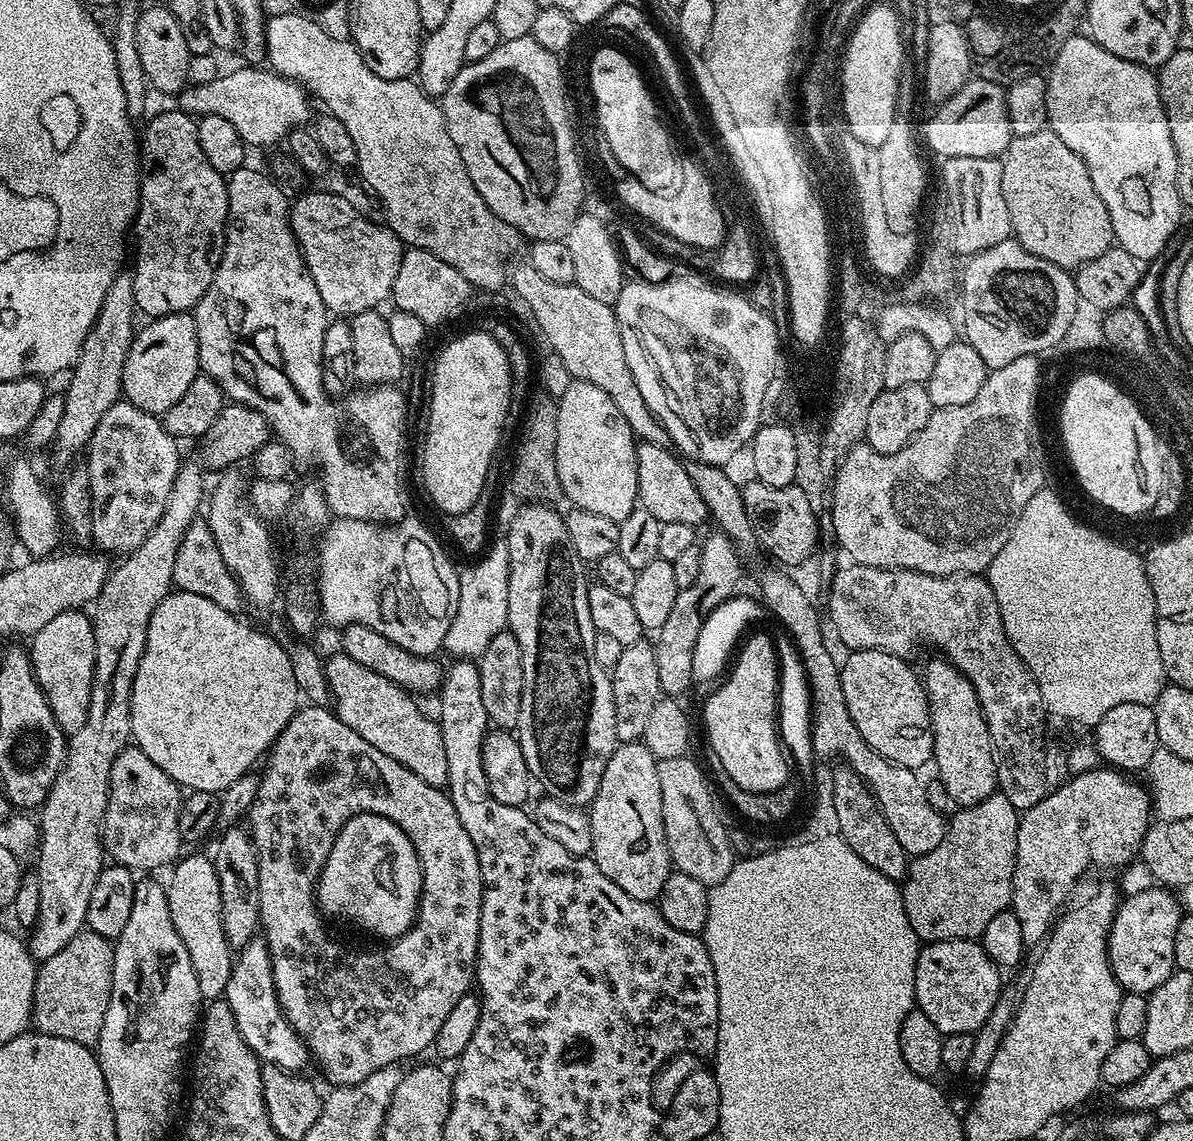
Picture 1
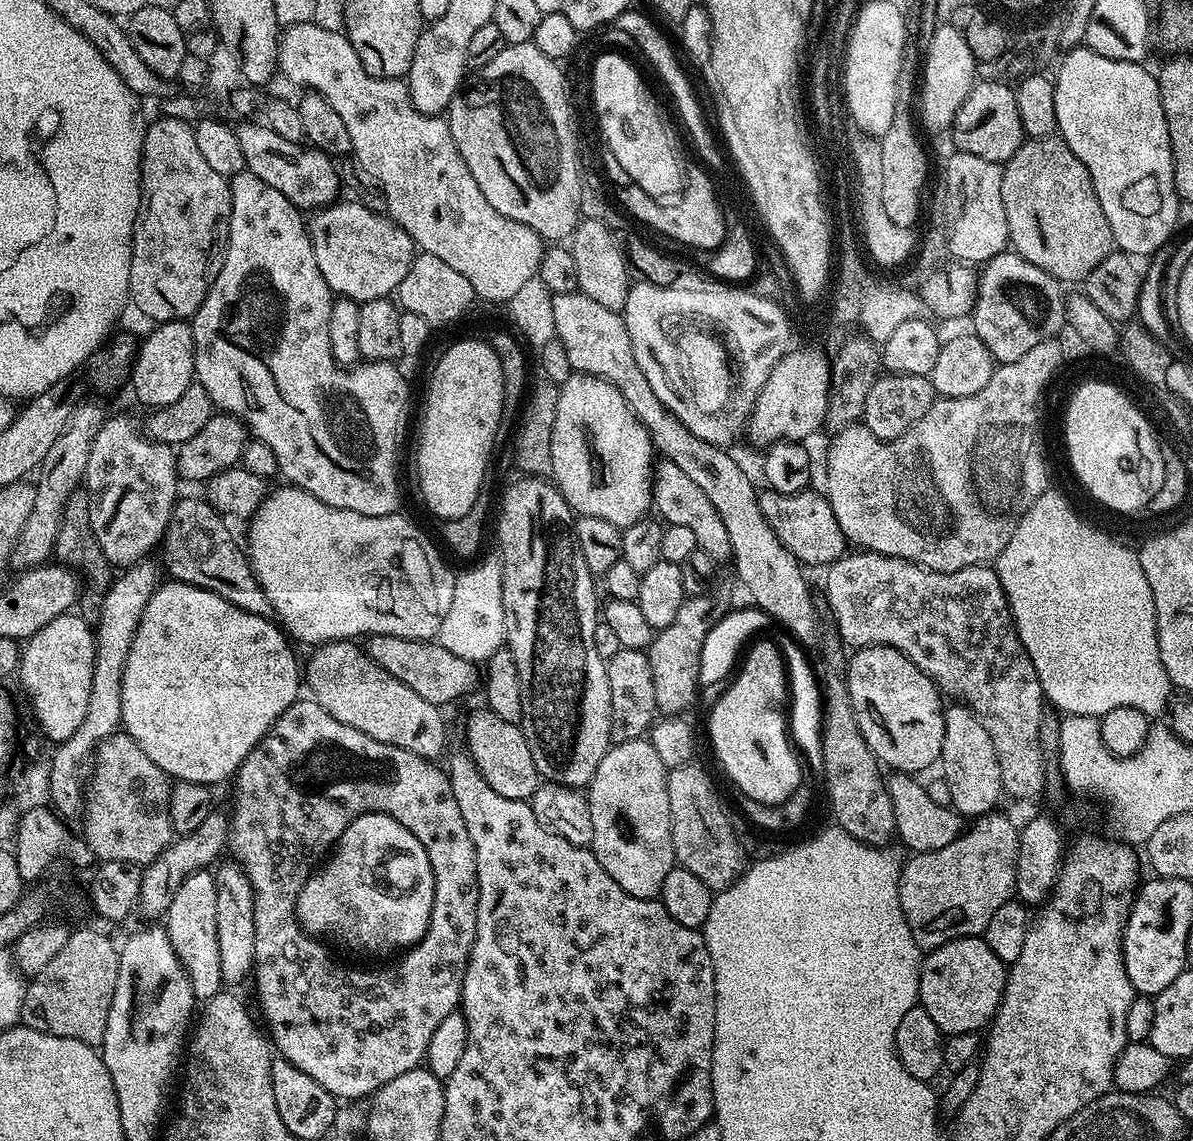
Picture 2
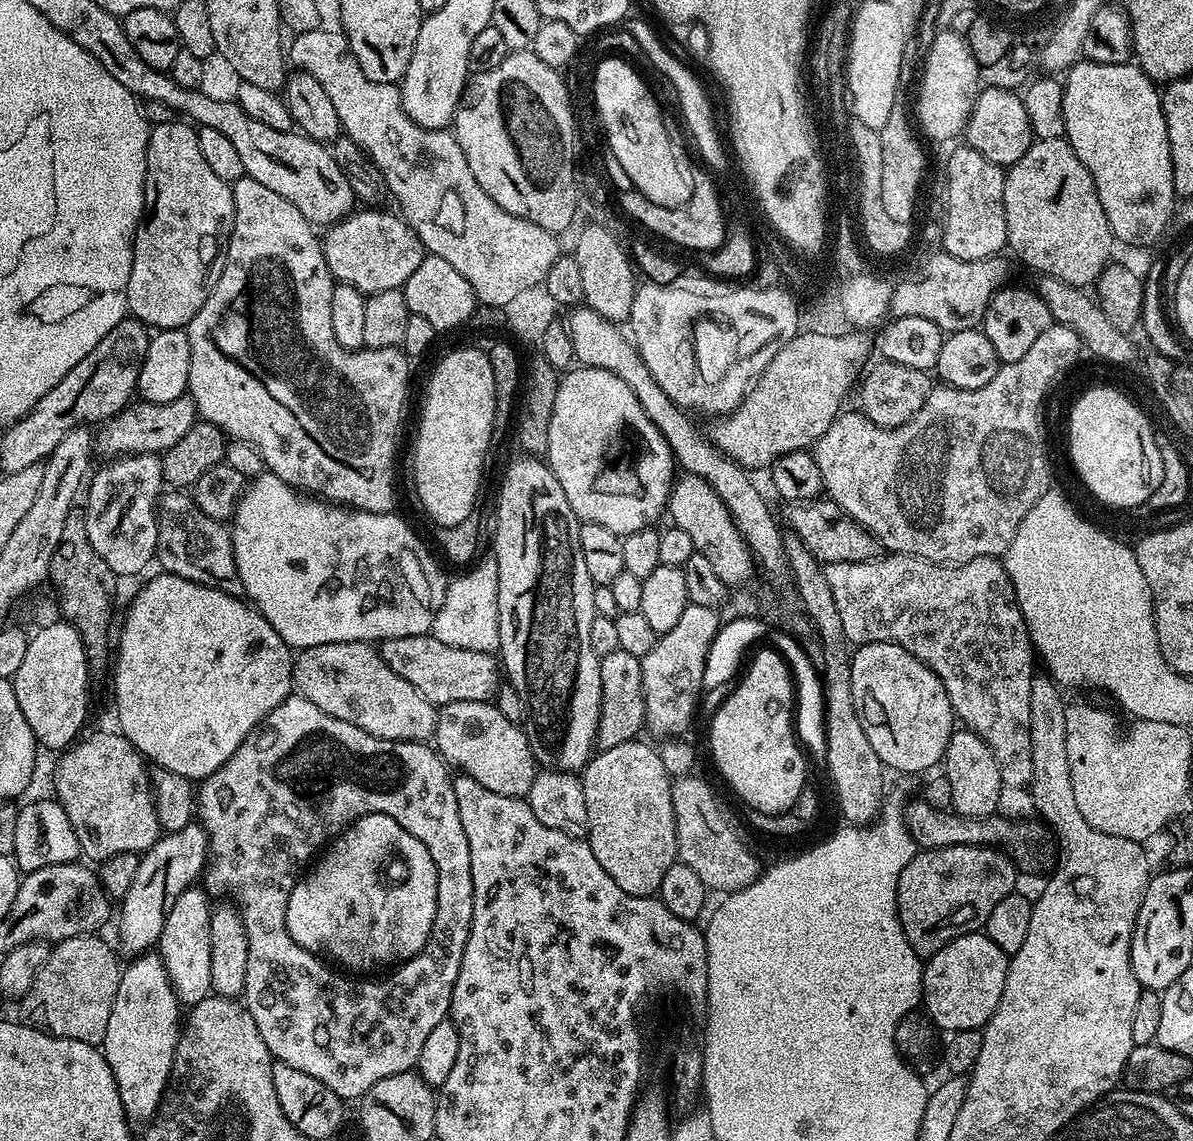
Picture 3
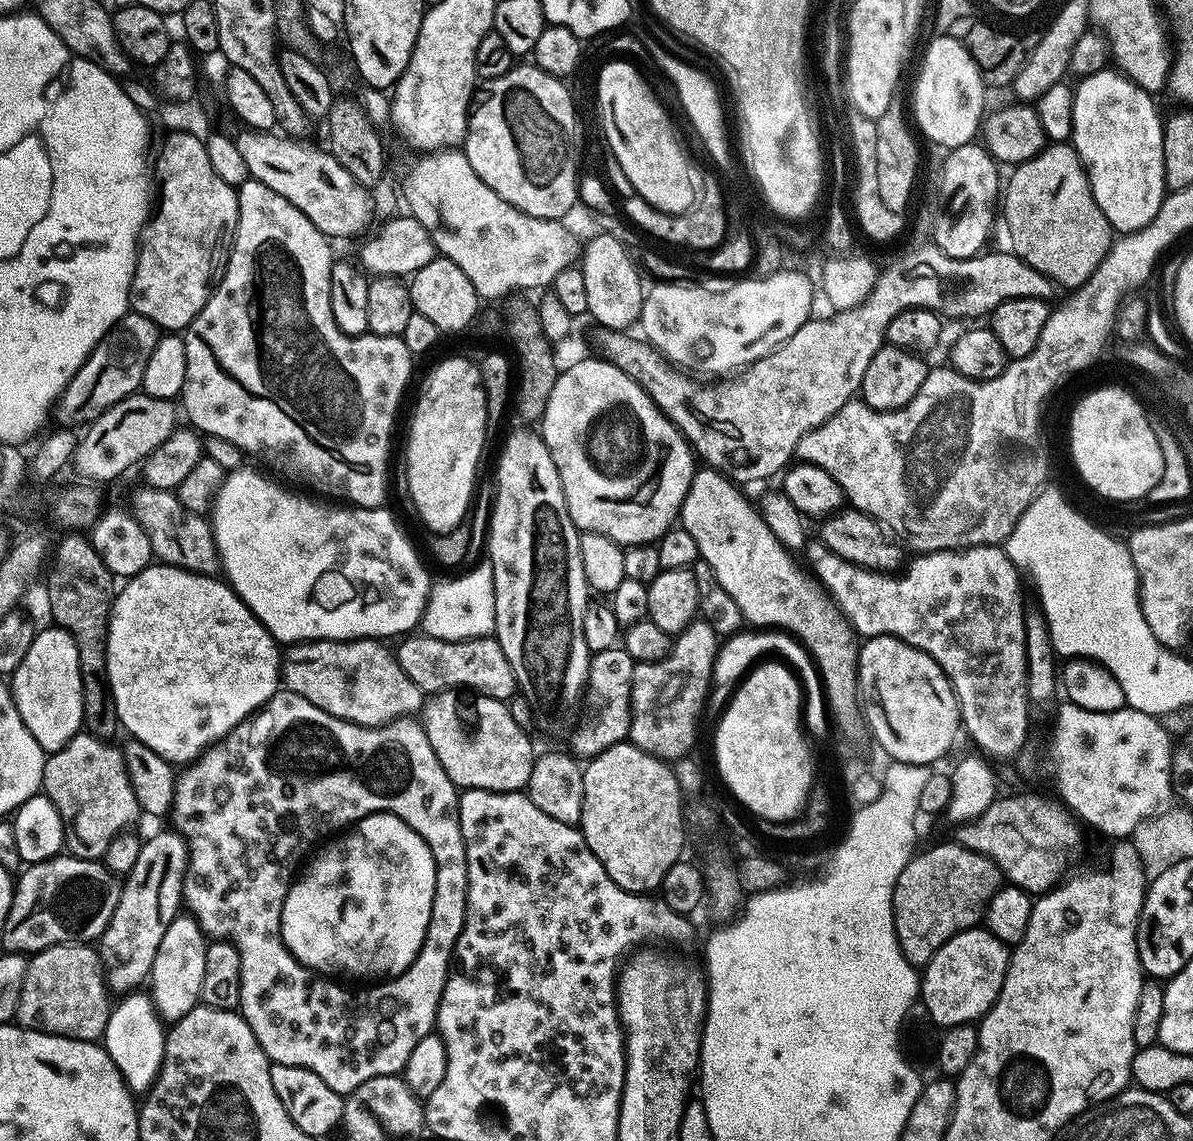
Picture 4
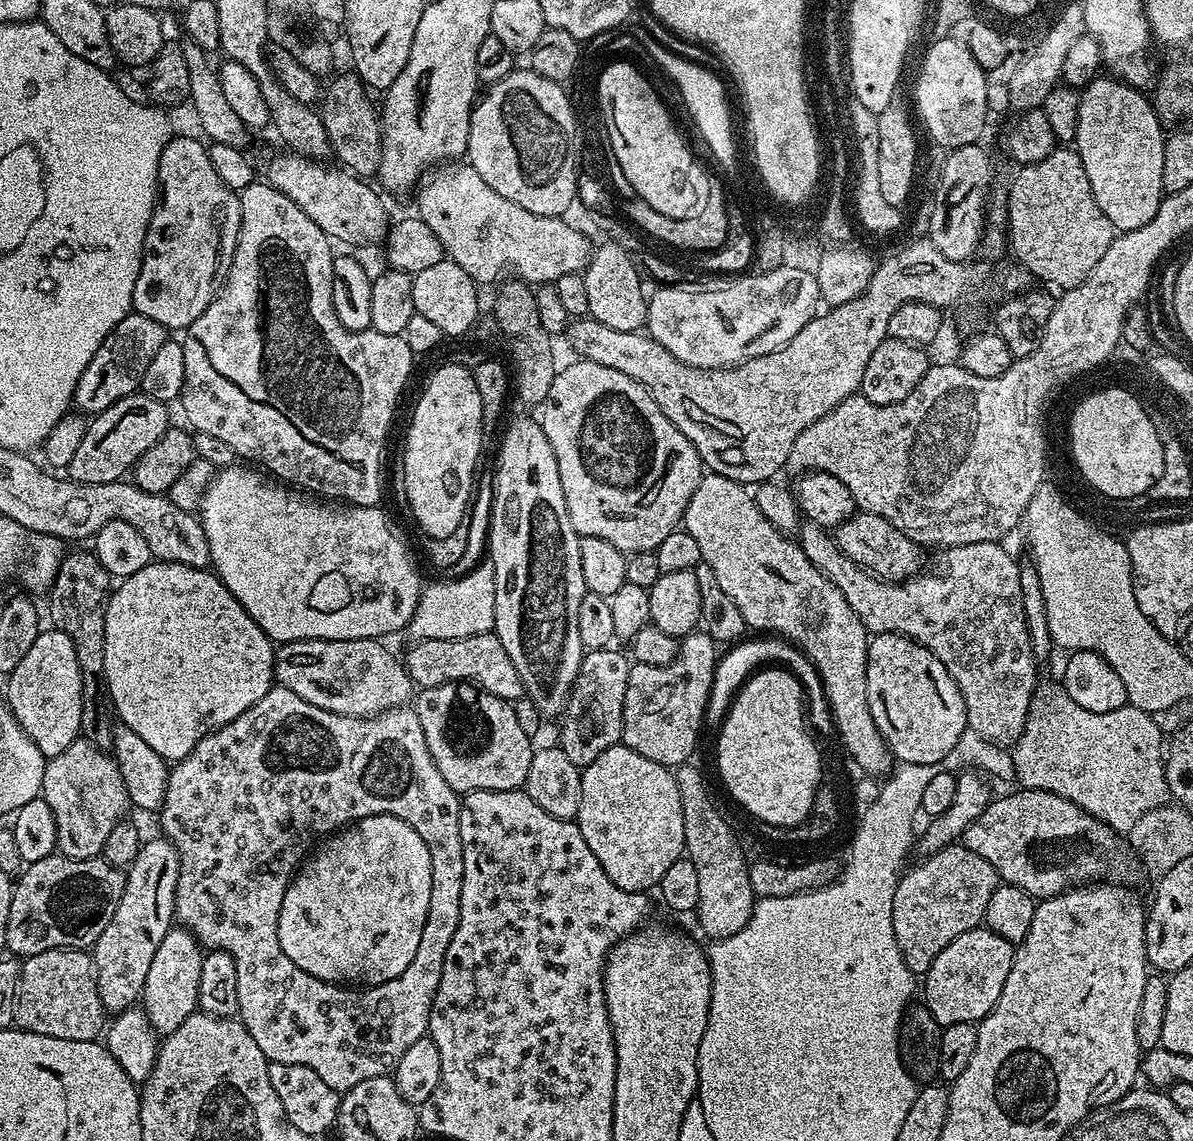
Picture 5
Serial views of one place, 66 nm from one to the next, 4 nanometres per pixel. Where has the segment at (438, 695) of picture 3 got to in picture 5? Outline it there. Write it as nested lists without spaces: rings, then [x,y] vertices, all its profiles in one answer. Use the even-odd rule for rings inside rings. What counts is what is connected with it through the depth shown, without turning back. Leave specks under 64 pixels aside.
[[[495,631],[479,632],[466,638],[418,640],[411,646],[413,648],[409,650],[408,657],[403,657],[402,663],[413,685],[437,688],[445,682],[467,682],[509,702],[515,702],[525,695],[518,670]]]

